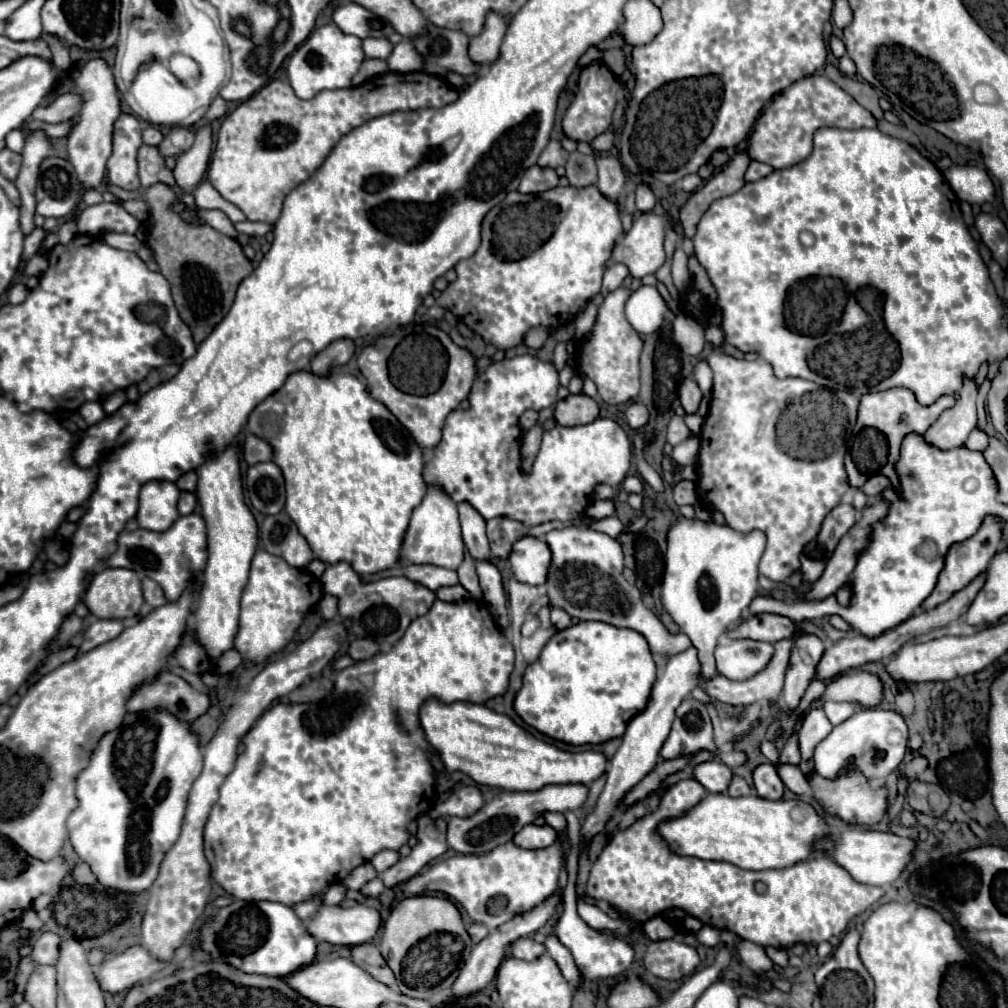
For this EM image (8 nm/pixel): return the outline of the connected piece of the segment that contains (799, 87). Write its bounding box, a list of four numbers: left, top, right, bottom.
[747,75,877,169]

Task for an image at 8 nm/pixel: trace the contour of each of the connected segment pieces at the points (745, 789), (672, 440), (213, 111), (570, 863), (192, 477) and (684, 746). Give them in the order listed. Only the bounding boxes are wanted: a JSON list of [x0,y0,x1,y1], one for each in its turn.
[[727,775,751,797],[667,415,689,447],[205,97,227,121],[557,811,633,997],[175,471,197,491],[661,697,713,759]]

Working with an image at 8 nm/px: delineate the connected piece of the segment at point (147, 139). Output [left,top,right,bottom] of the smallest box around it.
[143,125,163,147]

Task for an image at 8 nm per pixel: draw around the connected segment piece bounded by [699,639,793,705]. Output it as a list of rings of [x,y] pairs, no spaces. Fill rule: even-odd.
[[[781,639],[775,643],[775,655],[765,671],[747,679],[747,681],[731,681],[723,675],[715,675],[711,681],[699,683],[711,699],[719,699],[729,705],[749,705],[755,701],[777,699],[783,691],[785,671],[789,667],[789,657],[793,651],[793,639]]]

